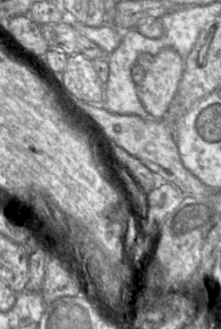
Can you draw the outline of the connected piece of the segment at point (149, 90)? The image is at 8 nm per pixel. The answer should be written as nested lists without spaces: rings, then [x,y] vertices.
[[[173,48],[154,56],[151,68],[137,85],[138,97],[155,119],[163,119],[175,97],[185,69],[185,61]]]

